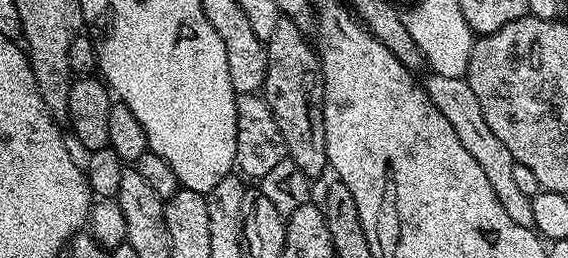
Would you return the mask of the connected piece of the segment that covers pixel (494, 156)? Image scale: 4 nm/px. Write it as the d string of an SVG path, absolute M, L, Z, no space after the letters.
M431 73L428 78L428 81L425 81L425 88L429 99L433 99L433 107L437 107L437 111L441 111L441 115L445 115L449 123L453 123L453 131L457 131L457 139L461 139L465 151L469 151L469 155L477 159L481 171L485 171L485 179L489 179L489 187L493 187L493 195L497 195L497 203L505 207L513 223L526 229L534 229L533 203L531 198L525 195L525 191L520 191L517 187L513 176L515 166L513 155L509 155L509 147L505 147L505 143L501 143L501 139L493 135L489 123L485 123L485 114L481 112L481 103L477 103L477 95L473 95L473 87L469 87L469 83L461 77Z

